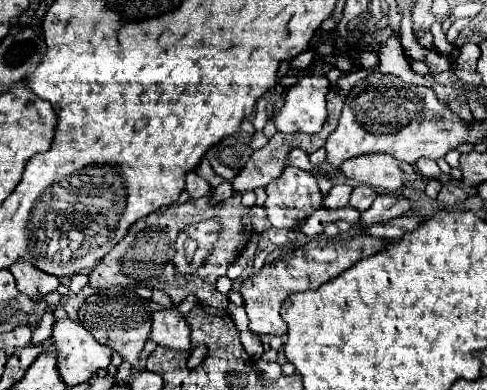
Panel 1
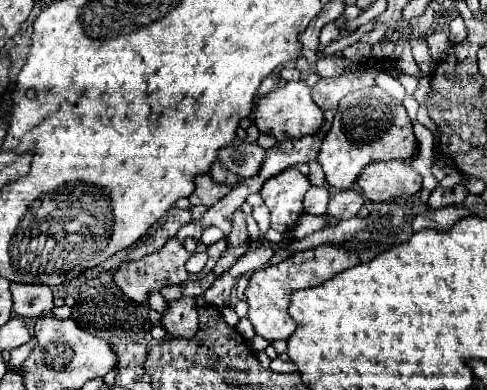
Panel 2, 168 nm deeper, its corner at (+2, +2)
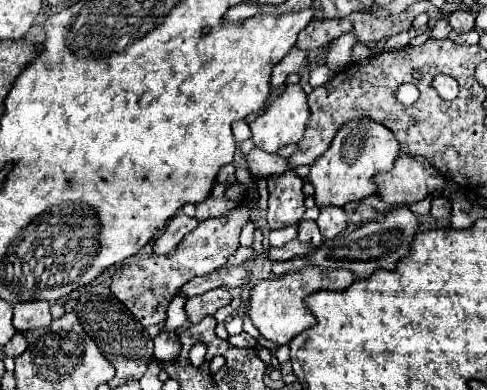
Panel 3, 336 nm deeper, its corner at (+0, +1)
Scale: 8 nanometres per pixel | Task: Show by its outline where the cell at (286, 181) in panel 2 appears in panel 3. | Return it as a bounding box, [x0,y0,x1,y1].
[268,169,306,229]

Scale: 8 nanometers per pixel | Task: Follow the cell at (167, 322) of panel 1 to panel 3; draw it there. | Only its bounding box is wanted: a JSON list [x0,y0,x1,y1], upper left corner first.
[184,289,232,325]

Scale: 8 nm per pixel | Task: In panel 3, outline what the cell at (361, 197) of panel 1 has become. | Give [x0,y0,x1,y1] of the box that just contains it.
[316,205,348,239]

